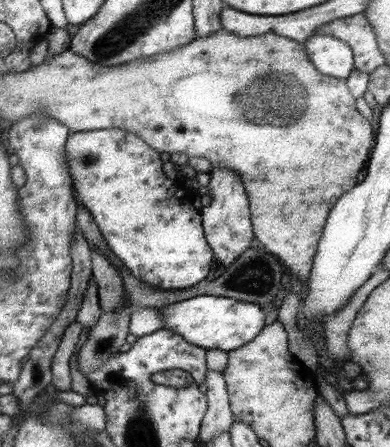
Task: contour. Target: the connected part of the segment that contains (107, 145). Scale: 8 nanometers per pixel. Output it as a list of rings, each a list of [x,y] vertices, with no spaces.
[[[121,128],[74,132],[64,147],[76,202],[93,215],[111,252],[135,278],[150,287],[170,291],[191,288],[207,278],[214,256],[202,227],[196,195],[165,175],[158,151]]]

